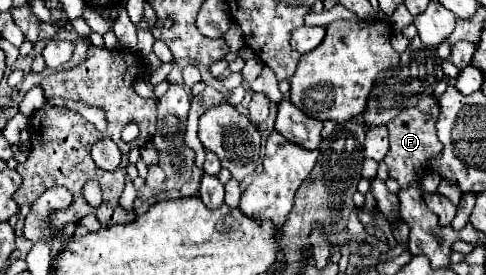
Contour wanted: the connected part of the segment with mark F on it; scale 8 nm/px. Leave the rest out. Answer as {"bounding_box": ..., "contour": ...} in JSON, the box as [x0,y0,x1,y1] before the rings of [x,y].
{"bounding_box":[384,95,442,189],"contour":[[[434,95],[422,97],[416,107],[404,109],[394,121],[390,121],[388,133],[390,133],[390,151],[384,157],[384,163],[388,165],[388,173],[392,179],[398,181],[400,189],[410,187],[412,181],[422,179],[428,171],[428,161],[442,151],[442,143],[436,137],[436,121],[438,121],[438,101]]]}

